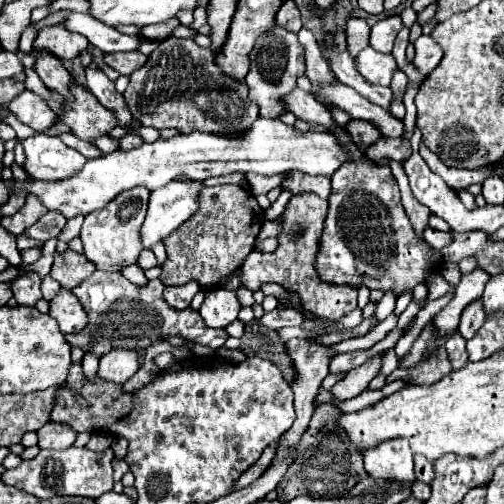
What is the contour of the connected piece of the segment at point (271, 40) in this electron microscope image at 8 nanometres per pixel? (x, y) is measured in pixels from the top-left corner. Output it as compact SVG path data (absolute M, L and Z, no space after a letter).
M273 25L267 33L263 33L263 37L259 37L259 41L255 41L255 49L251 49L249 57L251 57L251 69L245 77L245 83L249 87L249 97L259 105L261 117L275 119L281 113L285 113L281 97L293 91L297 87L297 77L305 73L303 47L299 45L297 33L291 33L281 25Z

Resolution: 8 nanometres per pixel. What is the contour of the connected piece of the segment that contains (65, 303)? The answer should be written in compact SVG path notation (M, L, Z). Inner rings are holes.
M61 289L49 303L49 315L59 323L61 333L79 333L79 329L87 327L87 313L83 313L77 297L67 289Z

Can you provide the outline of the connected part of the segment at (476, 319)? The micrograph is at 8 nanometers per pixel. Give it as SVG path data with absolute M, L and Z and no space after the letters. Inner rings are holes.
M481 301L471 303L471 305L463 311L461 323L459 323L459 333L465 337L465 341L469 341L469 339L477 333L477 329L483 325L483 321L485 321L485 311L483 311Z

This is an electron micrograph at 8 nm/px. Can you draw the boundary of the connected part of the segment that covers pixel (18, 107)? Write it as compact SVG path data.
M23 91L19 97L15 97L9 103L9 109L17 115L21 123L29 125L37 133L45 133L55 125L57 115L47 107L47 103L39 95L31 91Z

